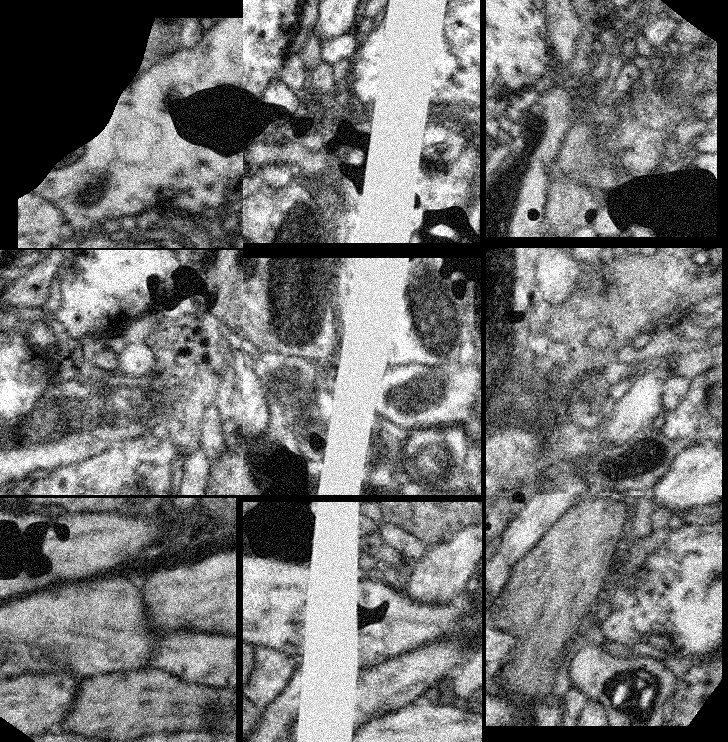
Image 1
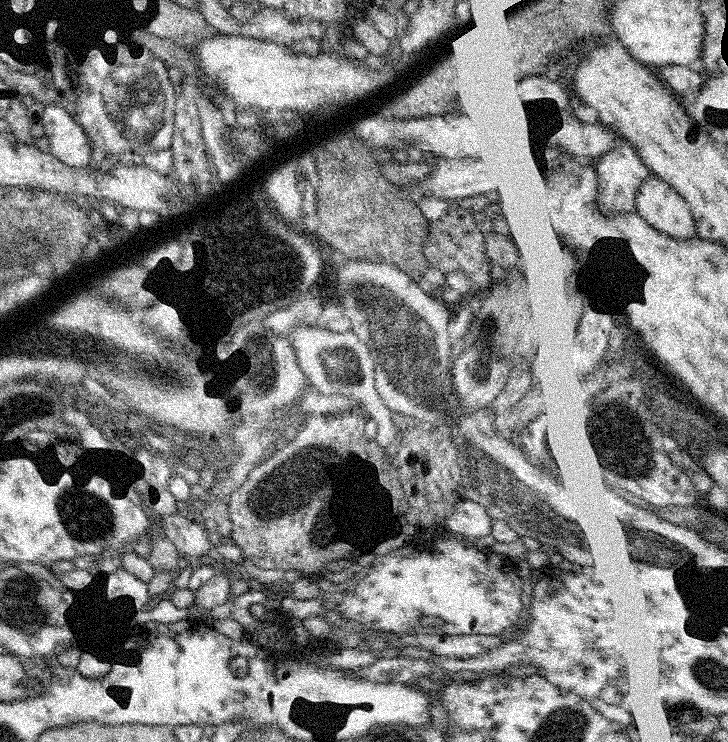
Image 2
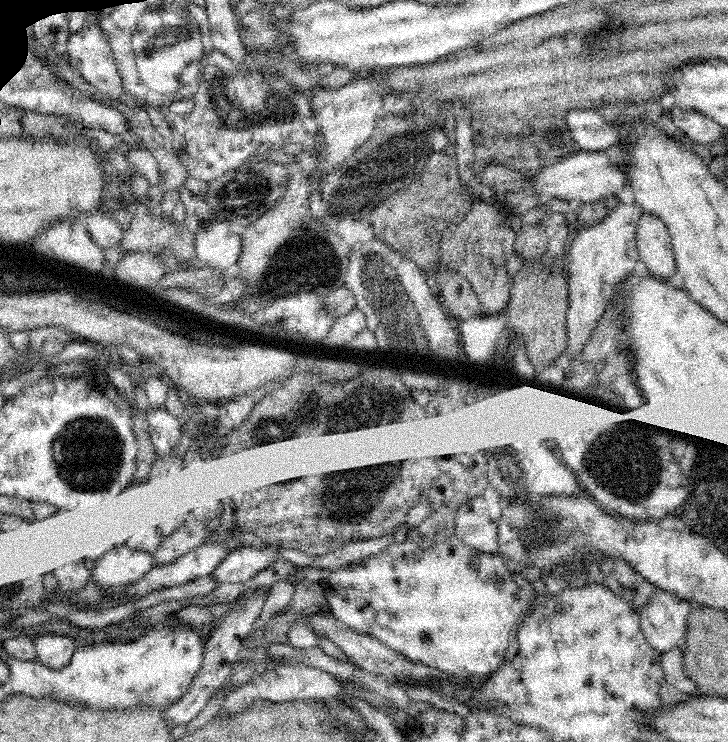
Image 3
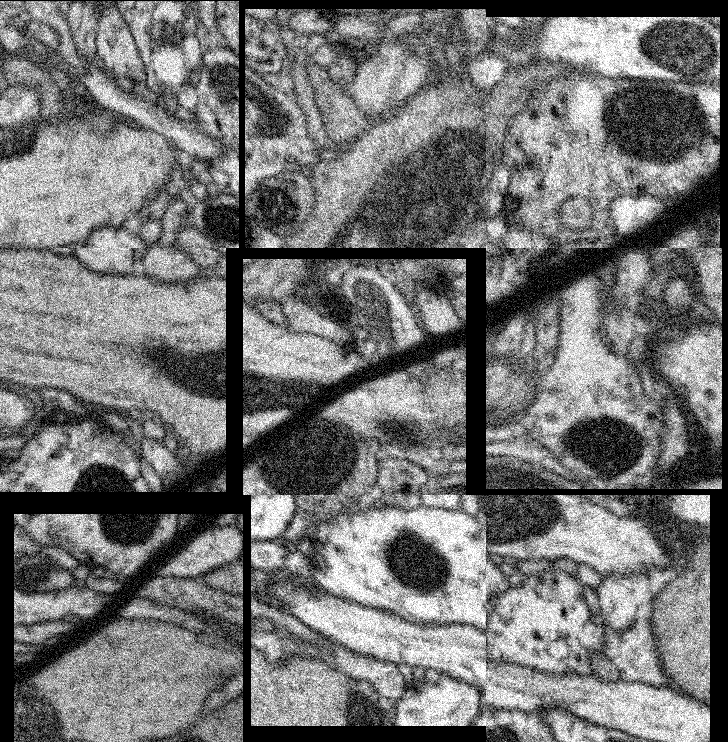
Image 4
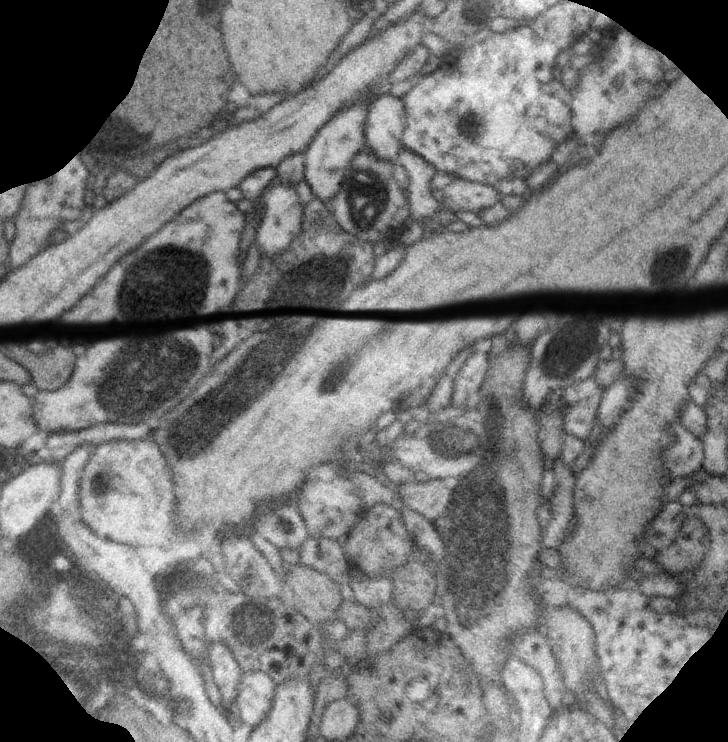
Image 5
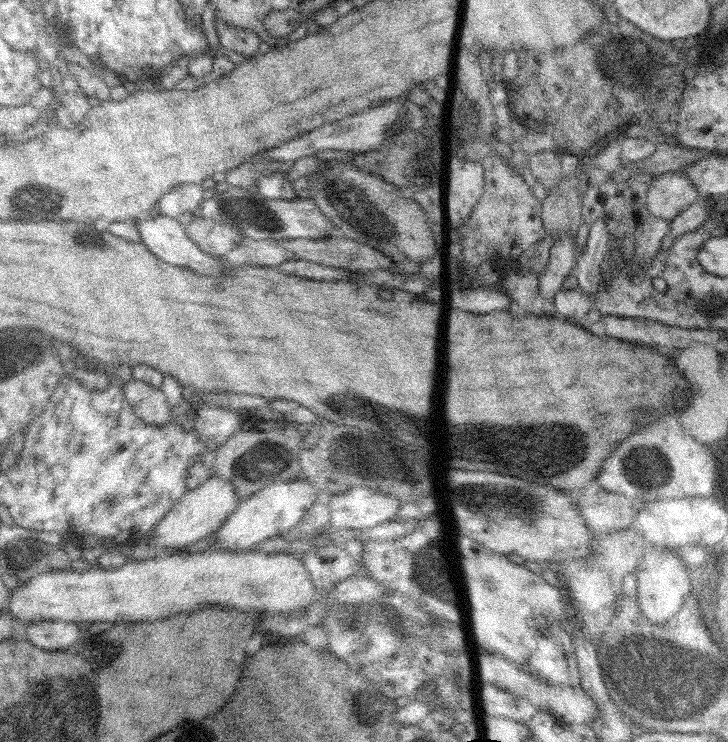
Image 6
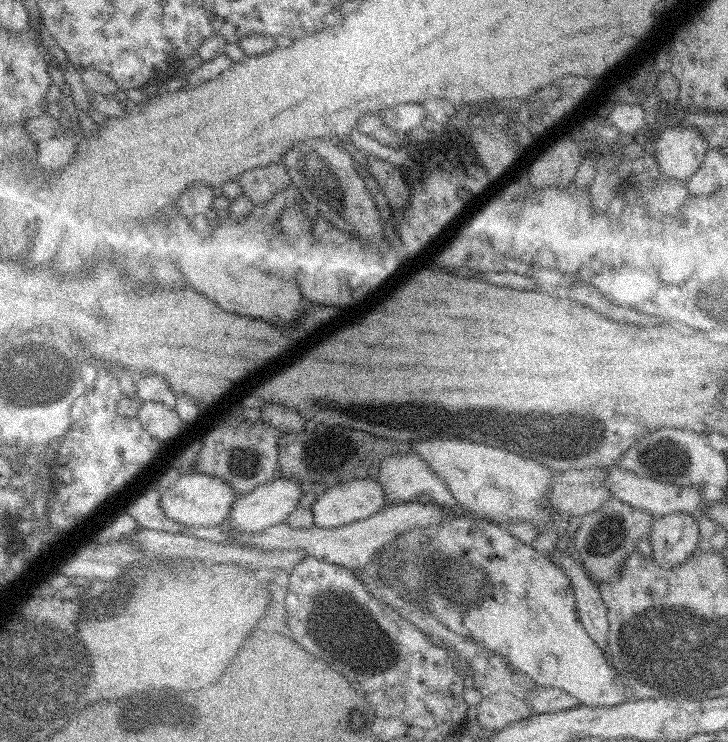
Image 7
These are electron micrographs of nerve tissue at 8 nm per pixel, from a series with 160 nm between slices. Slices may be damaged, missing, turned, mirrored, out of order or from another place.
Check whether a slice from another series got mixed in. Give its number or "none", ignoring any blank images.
none

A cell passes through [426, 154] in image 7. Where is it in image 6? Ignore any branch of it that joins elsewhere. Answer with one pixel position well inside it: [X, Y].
[468, 184]

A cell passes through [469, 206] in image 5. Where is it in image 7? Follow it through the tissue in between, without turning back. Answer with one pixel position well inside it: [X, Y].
[165, 424]

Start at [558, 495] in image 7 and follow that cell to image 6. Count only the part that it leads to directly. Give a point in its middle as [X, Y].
[607, 512]

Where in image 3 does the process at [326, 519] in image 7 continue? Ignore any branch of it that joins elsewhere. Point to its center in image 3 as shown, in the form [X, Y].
[240, 566]

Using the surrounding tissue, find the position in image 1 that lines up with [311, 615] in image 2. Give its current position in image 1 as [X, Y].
[208, 207]

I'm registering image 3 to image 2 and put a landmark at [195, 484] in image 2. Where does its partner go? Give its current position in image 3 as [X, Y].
[199, 421]

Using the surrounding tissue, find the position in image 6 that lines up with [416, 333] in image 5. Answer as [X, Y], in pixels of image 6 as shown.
[333, 332]

